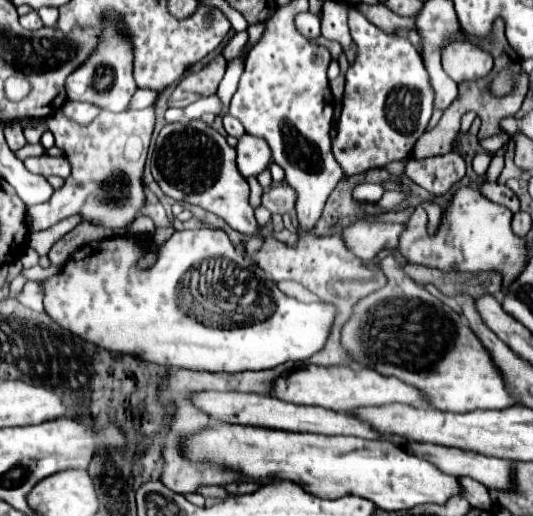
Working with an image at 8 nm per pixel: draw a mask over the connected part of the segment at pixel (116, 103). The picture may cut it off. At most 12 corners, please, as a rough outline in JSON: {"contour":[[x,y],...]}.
{"contour":[[106,38],[66,78],[70,100],[126,112],[138,90],[130,42]]}

